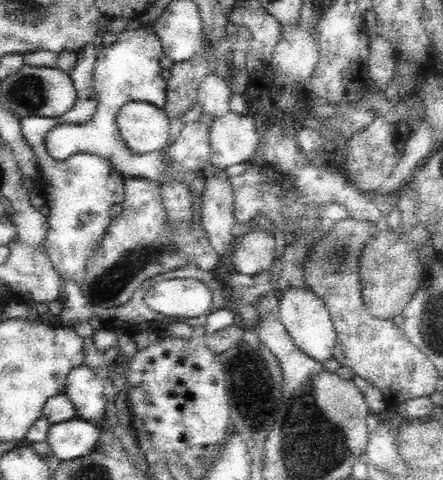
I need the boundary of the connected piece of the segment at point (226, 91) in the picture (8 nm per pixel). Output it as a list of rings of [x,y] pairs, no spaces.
[[[212,72],[207,74],[198,86],[197,102],[202,106],[203,114],[218,117],[230,111],[228,102],[232,96],[232,89],[228,87],[224,77]]]

